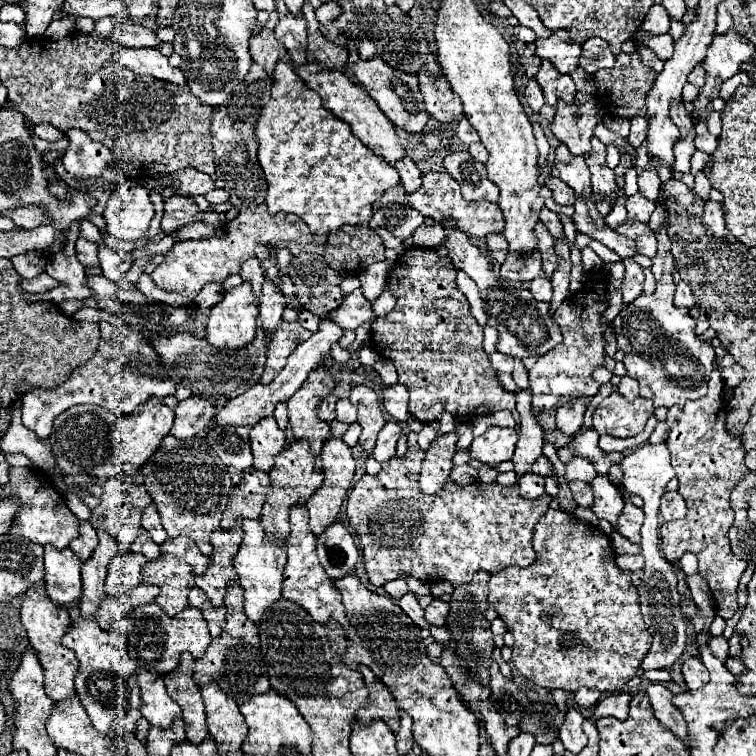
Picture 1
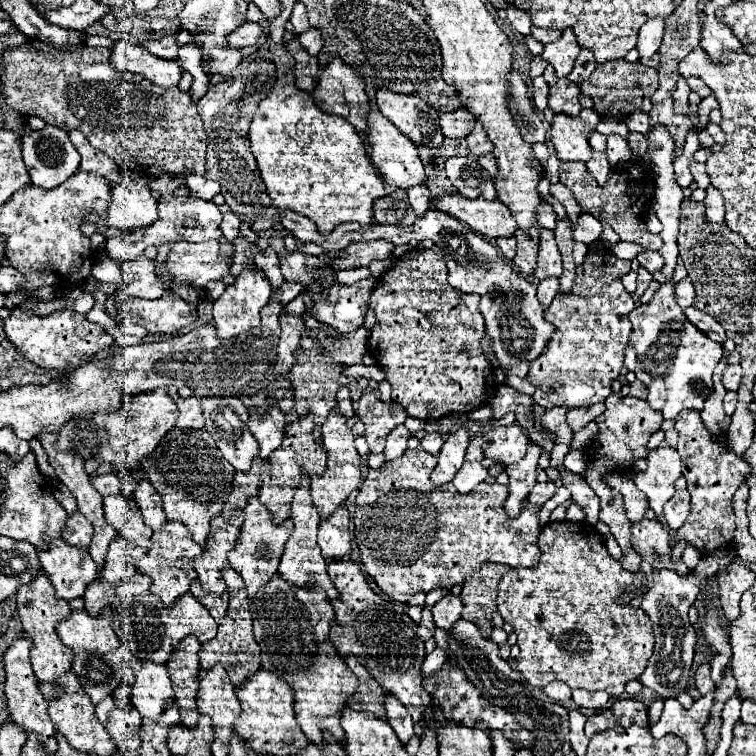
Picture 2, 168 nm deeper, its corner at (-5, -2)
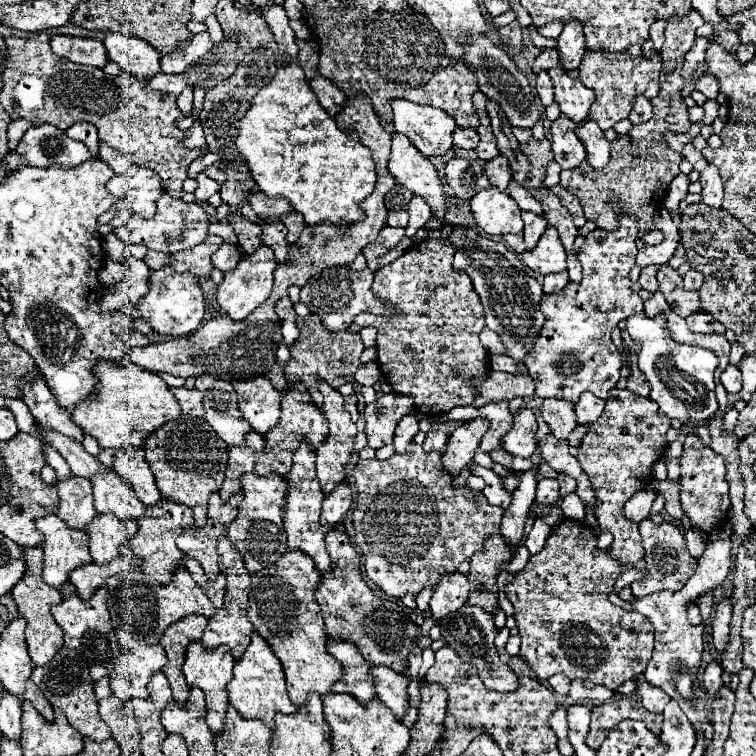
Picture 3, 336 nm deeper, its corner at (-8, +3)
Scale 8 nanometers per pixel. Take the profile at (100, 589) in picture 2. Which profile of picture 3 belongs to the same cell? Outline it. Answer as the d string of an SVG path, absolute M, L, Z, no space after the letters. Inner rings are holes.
M98 564L80 566L80 568L72 570L72 574L70 574L70 582L76 586L80 596L82 596L82 590L90 590L88 596L92 596L98 588L106 586L108 578L110 578L108 566L98 566Z

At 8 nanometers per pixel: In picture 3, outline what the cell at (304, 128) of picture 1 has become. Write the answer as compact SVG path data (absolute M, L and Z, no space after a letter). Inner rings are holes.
M296 60L288 66L278 68L268 86L264 86L252 100L250 110L238 124L236 146L246 158L250 172L258 188L268 198L286 198L304 216L306 224L320 224L330 220L338 222L360 222L364 220L364 210L360 202L374 192L376 172L372 168L372 158L368 148L360 144L356 132L344 132L336 126L334 118L320 106L318 98L312 94L308 80Z

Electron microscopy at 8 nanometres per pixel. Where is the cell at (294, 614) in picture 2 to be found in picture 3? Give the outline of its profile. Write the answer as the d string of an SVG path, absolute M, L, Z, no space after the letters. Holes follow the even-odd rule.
M288 550L276 564L252 574L248 596L248 620L282 662L290 700L298 708L306 704L310 692L318 692L320 698L326 698L332 686L342 680L340 662L326 650L328 636L322 610L316 602L318 586L320 572L312 564L312 558L304 556L304 552Z

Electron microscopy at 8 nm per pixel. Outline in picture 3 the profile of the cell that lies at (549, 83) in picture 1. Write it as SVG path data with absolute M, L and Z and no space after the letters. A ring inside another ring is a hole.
M562 66L550 68L548 74L554 82L554 94L562 114L570 116L570 120L574 122L584 122L588 118L590 104L594 102L594 92L580 80L570 78Z

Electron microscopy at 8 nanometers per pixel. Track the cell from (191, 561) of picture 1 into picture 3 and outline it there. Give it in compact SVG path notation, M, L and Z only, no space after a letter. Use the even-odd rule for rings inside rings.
M160 498L160 502L156 506L146 508L144 518L138 522L138 532L136 532L134 540L130 542L130 548L142 560L144 572L162 586L166 586L172 580L172 576L176 574L176 570L182 566L182 562L186 558L186 554L182 550L178 550L178 546L176 546L176 536L186 528L194 528L192 510L184 504L170 502L164 498Z

